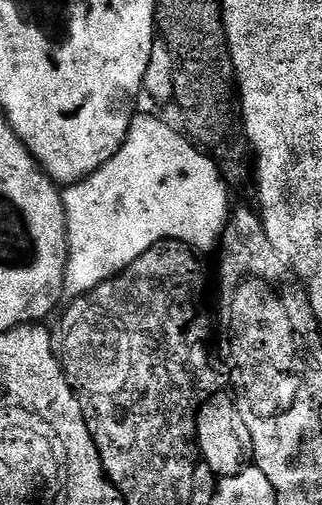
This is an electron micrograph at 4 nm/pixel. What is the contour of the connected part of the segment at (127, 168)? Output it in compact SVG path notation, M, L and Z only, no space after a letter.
M136 114L121 149L113 158L105 165L101 165L101 169L94 171L90 177L82 179L79 183L70 184L62 192L63 208L67 218L67 268L65 269L65 281L63 282L64 296L68 300L78 299L80 295L97 289L97 285L101 285L112 279L113 276L119 275L129 265L133 265L133 261L137 261L137 257L141 257L141 253L145 253L162 239L177 239L180 243L187 244L188 247L199 253L211 250L214 252L220 246L223 231L227 228L229 212L233 207L233 203L227 200L227 191L229 192L228 184L223 182L223 175L217 169L217 165L213 165L213 161L209 156L201 154L182 130L176 129L174 131L169 124L162 123L161 120L154 119L151 115Z

